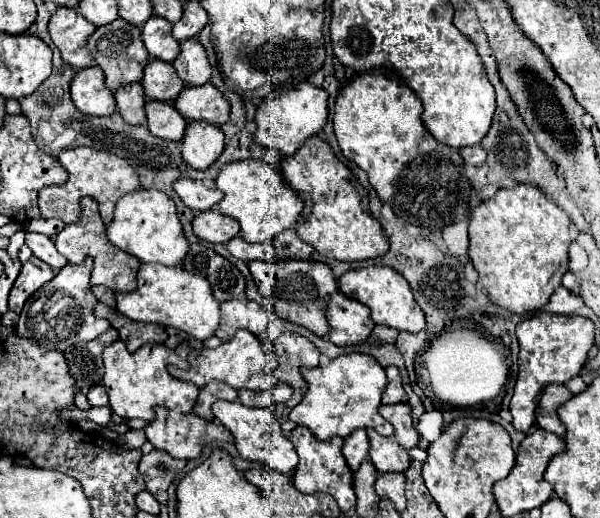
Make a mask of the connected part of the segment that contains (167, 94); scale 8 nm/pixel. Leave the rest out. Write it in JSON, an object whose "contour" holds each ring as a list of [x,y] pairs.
{"contour":[[[151,59],[147,63],[141,85],[149,101],[165,101],[165,103],[173,103],[183,89],[183,81],[177,77],[173,65],[161,59]]]}

